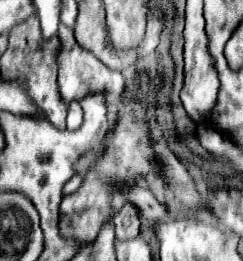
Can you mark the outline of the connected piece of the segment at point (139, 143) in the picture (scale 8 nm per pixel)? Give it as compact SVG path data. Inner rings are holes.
M130 111L118 121L118 125L114 129L114 137L108 143L108 149L88 171L88 175L84 177L84 185L76 193L62 199L60 221L58 221L60 237L74 239L78 243L92 243L98 235L100 223L104 223L104 219L112 217L112 209L110 209L110 201L108 201L108 195L110 195L108 183L112 183L114 177L120 183L120 181L130 181L138 173L148 177L150 171L156 171L156 165L152 163L152 149L144 141L146 137L148 137L148 127L138 125L136 117L132 117L132 121L130 121Z

